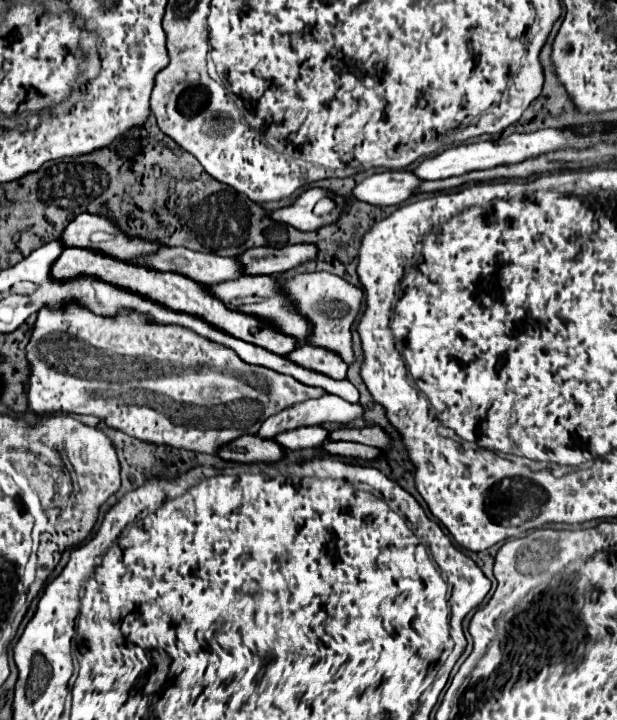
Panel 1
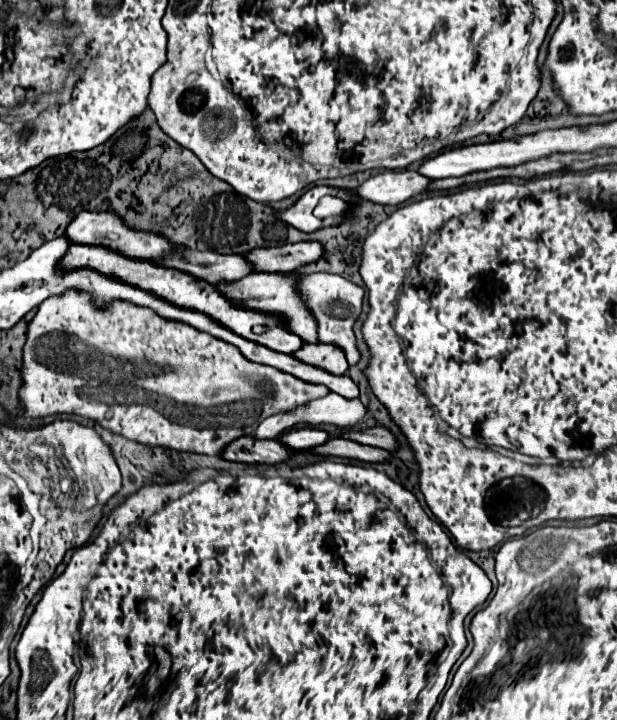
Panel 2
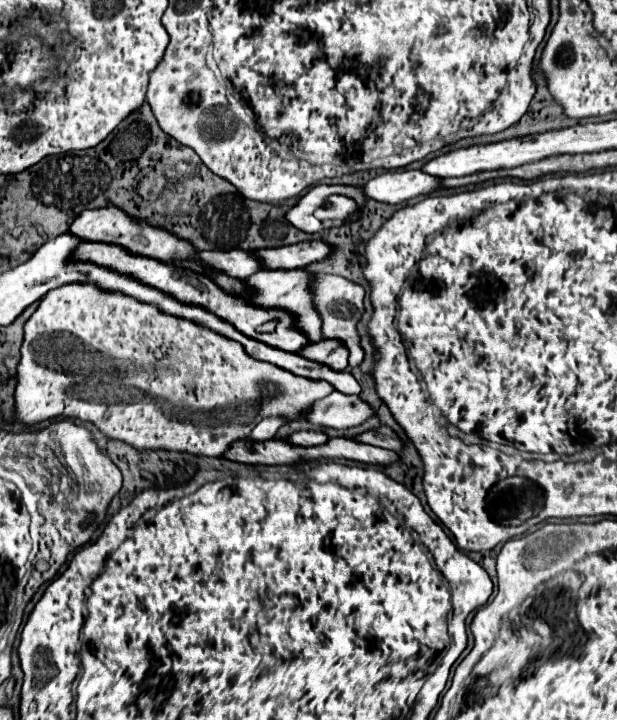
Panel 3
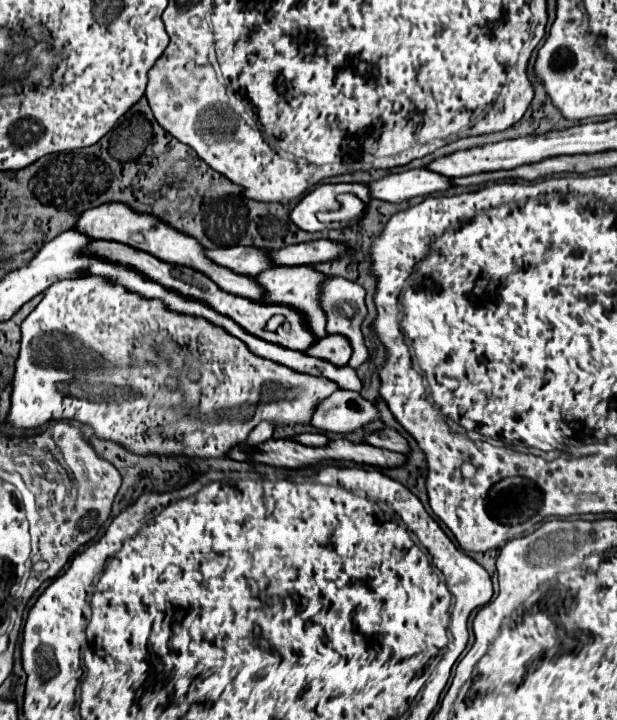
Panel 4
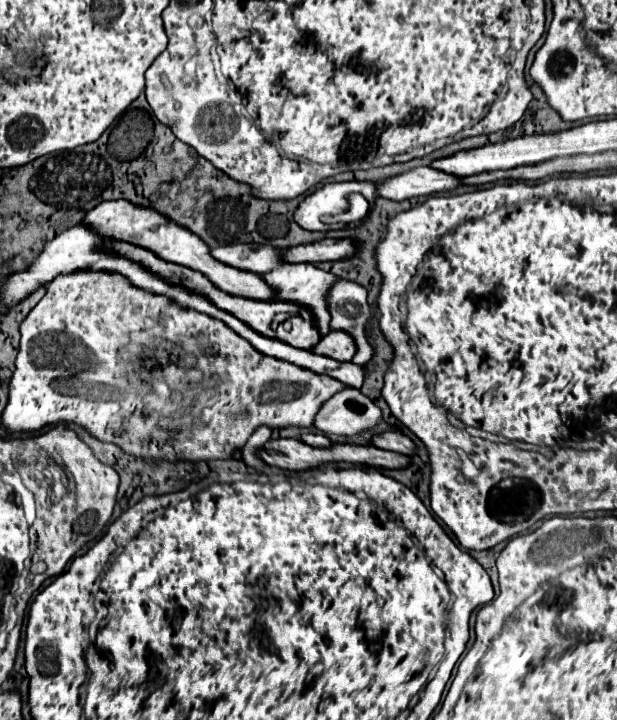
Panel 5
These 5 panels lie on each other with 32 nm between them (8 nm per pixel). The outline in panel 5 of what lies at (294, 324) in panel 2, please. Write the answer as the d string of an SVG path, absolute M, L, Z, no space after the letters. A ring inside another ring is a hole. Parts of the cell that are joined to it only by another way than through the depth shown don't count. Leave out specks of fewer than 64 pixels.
M306 262L306 264L282 264L280 268L266 272L264 280L268 284L272 284L272 288L278 288L278 300L286 300L286 302L296 302L296 304L304 304L306 308L312 308L312 312L316 312L316 320L320 324L320 332L322 336L326 336L330 332L330 306L328 306L328 294L332 290L332 286L340 280L338 276L334 276L332 272L320 270L318 266Z

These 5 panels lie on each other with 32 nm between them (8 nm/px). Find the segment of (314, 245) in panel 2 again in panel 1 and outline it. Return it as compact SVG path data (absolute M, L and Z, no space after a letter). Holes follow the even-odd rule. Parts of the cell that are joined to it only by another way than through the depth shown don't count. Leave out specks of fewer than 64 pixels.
M294 244L282 248L252 248L240 256L246 264L248 274L284 274L308 260L314 260L318 254L314 244Z

